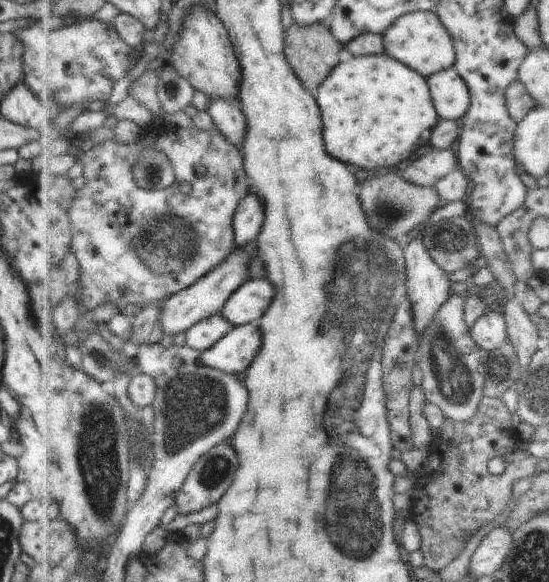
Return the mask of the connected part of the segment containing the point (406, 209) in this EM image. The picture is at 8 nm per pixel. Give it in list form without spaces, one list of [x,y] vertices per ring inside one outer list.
[[[400,171],[367,180],[361,185],[359,195],[363,199],[364,209],[368,213],[372,230],[386,234],[393,240],[429,222],[440,209],[439,203],[442,199],[435,186],[410,183]]]

